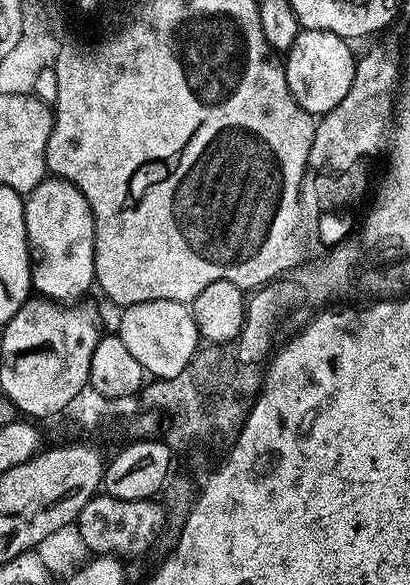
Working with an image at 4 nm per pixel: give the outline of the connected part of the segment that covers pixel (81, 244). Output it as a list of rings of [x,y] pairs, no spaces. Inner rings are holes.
[[[47,176],[31,191],[24,201],[26,207],[26,242],[30,244],[32,285],[43,298],[55,303],[74,303],[89,291],[94,280],[94,216],[88,207],[88,199],[71,181]]]

